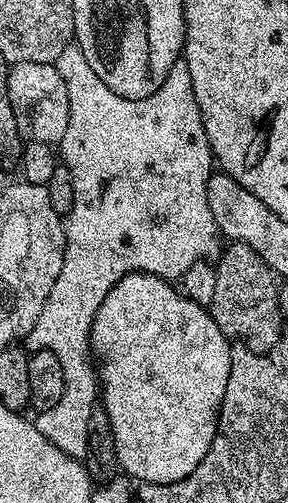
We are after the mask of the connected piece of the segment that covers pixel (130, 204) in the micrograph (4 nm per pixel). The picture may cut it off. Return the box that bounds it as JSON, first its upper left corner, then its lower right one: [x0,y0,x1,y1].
[26,55,218,461]

